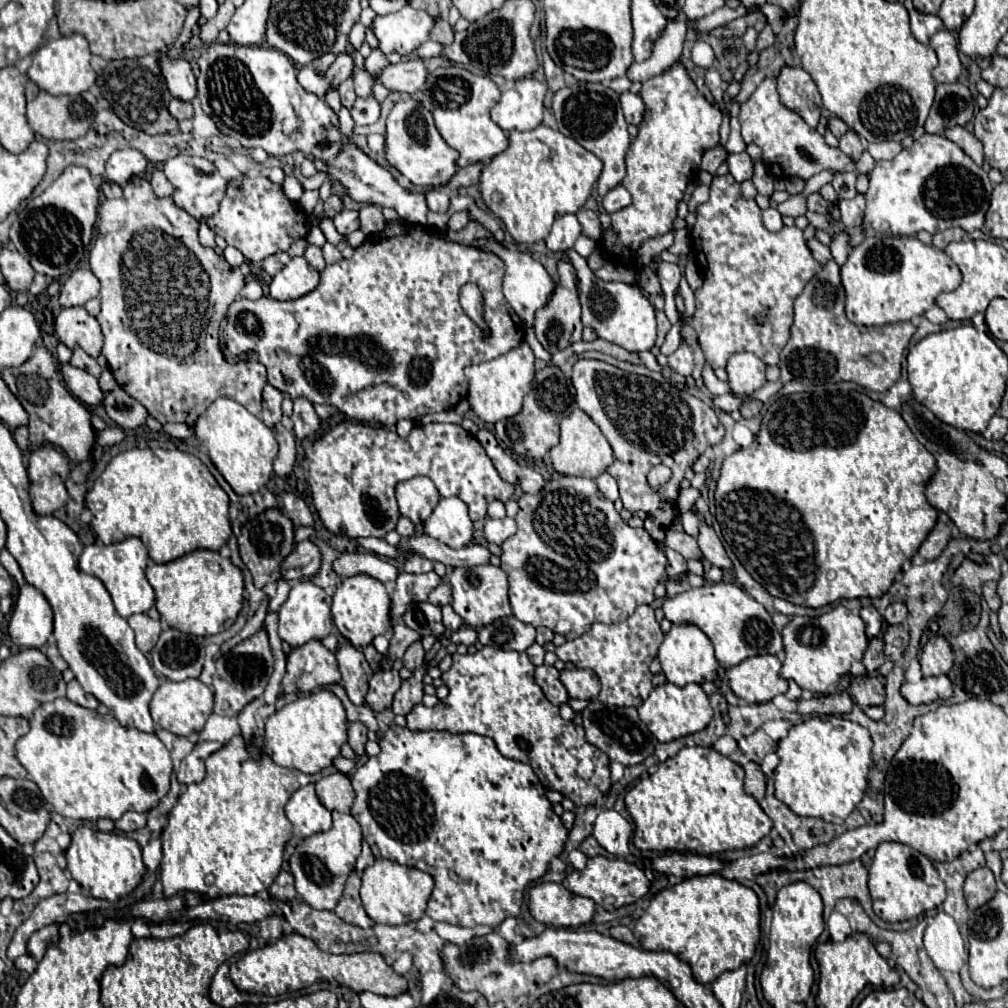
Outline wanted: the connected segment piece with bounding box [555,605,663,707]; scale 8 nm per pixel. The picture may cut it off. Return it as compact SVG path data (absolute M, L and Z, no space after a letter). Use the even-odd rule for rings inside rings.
M641 605L625 621L605 625L595 623L585 635L567 641L557 647L561 661L571 661L577 669L593 669L601 681L599 701L613 707L639 707L653 689L653 673L649 671L651 661L657 657L657 649L663 643L663 633L655 621L651 605Z

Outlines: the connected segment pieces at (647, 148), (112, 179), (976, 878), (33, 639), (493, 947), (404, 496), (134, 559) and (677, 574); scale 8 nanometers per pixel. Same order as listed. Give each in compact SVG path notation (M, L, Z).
M675 61L661 75L643 83L641 99L645 101L645 117L639 125L639 135L631 141L627 153L625 189L631 193L633 203L611 215L613 229L603 233L601 247L613 261L633 263L633 255L645 239L659 237L671 231L677 217L677 201L683 199L689 175L695 175L703 151L719 143L721 111L707 103L689 79L681 61Z
M121 149L121 151L115 151L107 159L107 163L105 163L105 179L109 183L117 183L117 185L123 187L123 185L127 185L127 181L133 175L143 173L145 167L147 167L147 161L139 151Z
M979 867L979 869L971 871L963 885L967 907L971 911L985 905L995 895L995 891L997 891L997 887L995 887L993 873L987 867Z
M23 585L9 619L9 637L17 647L43 647L53 633L49 601L33 585Z
M499 933L475 937L463 947L447 943L441 953L445 971L461 991L479 991L481 995L485 995L489 1005L493 1005L497 1001L511 1003L517 997L527 995L531 983L547 983L559 969L557 963L553 963L553 959L549 959L549 957L535 959L533 963L509 965L509 961L505 959L505 947L509 947L509 941L503 939Z
M413 477L397 485L397 501L401 515L409 517L417 527L427 521L427 517L437 507L441 495L429 477Z
M129 537L129 539L125 539L121 543L113 543L113 545L103 545L101 541L95 541L91 545L85 545L83 553L79 555L81 571L101 579L101 583L105 585L105 589L109 591L109 595L115 603L117 613L125 619L135 613L147 613L155 605L155 591L145 577L147 561L149 561L147 549L141 543L141 539L137 539L137 537Z
M665 547L665 557L667 557L667 565L665 565L667 579L683 583L685 581L685 573L687 573L687 561L677 551L673 551L669 547Z

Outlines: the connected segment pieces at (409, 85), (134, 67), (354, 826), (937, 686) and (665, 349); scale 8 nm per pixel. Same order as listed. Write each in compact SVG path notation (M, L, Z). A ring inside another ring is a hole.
M405 59L397 65L387 65L377 75L379 75L379 81L389 91L415 93L425 83L427 69L425 69L425 63L421 59Z
M157 55L109 61L103 71L103 97L111 103L113 113L123 119L123 123L129 123L129 127L143 129L145 133L173 133L179 129L179 123L167 111L171 93L161 75Z
M333 811L333 827L325 833L303 839L289 861L299 897L313 909L335 909L343 893L343 885L361 855L362 840L361 825L351 817L351 813Z
M947 675L939 677L925 677L919 683L909 683L905 681L899 689L901 697L909 701L911 705L923 705L923 703L933 703L933 701L943 701L949 699L951 693L951 681Z
M677 323L677 325L673 325L671 331L667 333L667 337L665 337L663 345L661 345L661 353L663 353L663 355L671 355L679 345L681 345L681 339L679 339L679 323Z

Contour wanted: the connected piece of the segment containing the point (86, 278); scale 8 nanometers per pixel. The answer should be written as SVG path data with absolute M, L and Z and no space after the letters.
M77 269L71 273L71 277L65 281L59 303L61 307L77 307L85 305L89 299L99 295L99 279L89 269Z

